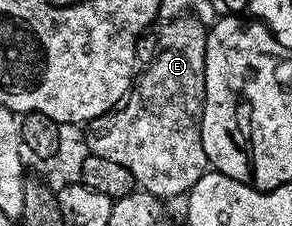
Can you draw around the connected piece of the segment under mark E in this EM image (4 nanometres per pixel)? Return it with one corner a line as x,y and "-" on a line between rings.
194,16
175,18
172,22
163,22
160,27
159,35
155,38
155,51
152,52
147,67
144,70
142,67
141,73
134,79
125,101
114,112
103,114
99,118
94,118
92,122
86,123
85,130
87,130
88,146
86,149
90,153
105,156
105,160
114,160
116,164
122,164
125,168
129,168
138,189
147,190
160,200
168,200
167,198
175,198
178,194
179,197
186,195
187,191
193,188
193,184
197,184
197,180
201,180
201,176
208,173
209,170
209,163
205,156
205,148
201,144
201,132
199,131
199,117
203,114
203,93
205,92
205,44
207,43
208,27

